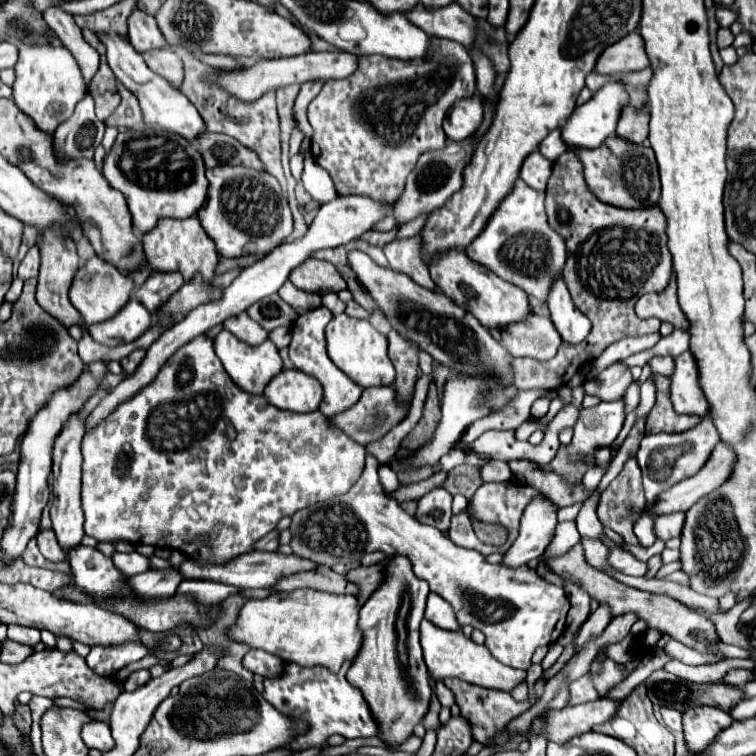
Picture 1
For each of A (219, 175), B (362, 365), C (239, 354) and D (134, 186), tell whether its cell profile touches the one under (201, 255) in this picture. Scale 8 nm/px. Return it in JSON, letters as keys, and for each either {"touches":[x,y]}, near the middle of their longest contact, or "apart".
{"A":{"touches":[208,235]},"B":"apart","C":"apart","D":{"touches":[165,218]}}

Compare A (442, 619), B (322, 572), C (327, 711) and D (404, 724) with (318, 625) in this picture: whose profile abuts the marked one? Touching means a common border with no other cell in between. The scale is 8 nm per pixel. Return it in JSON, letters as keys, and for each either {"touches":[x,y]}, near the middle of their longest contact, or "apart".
{"A":"apart","B":{"touches":[317,589]},"C":{"touches":[318,664]},"D":{"touches":[360,633]}}

